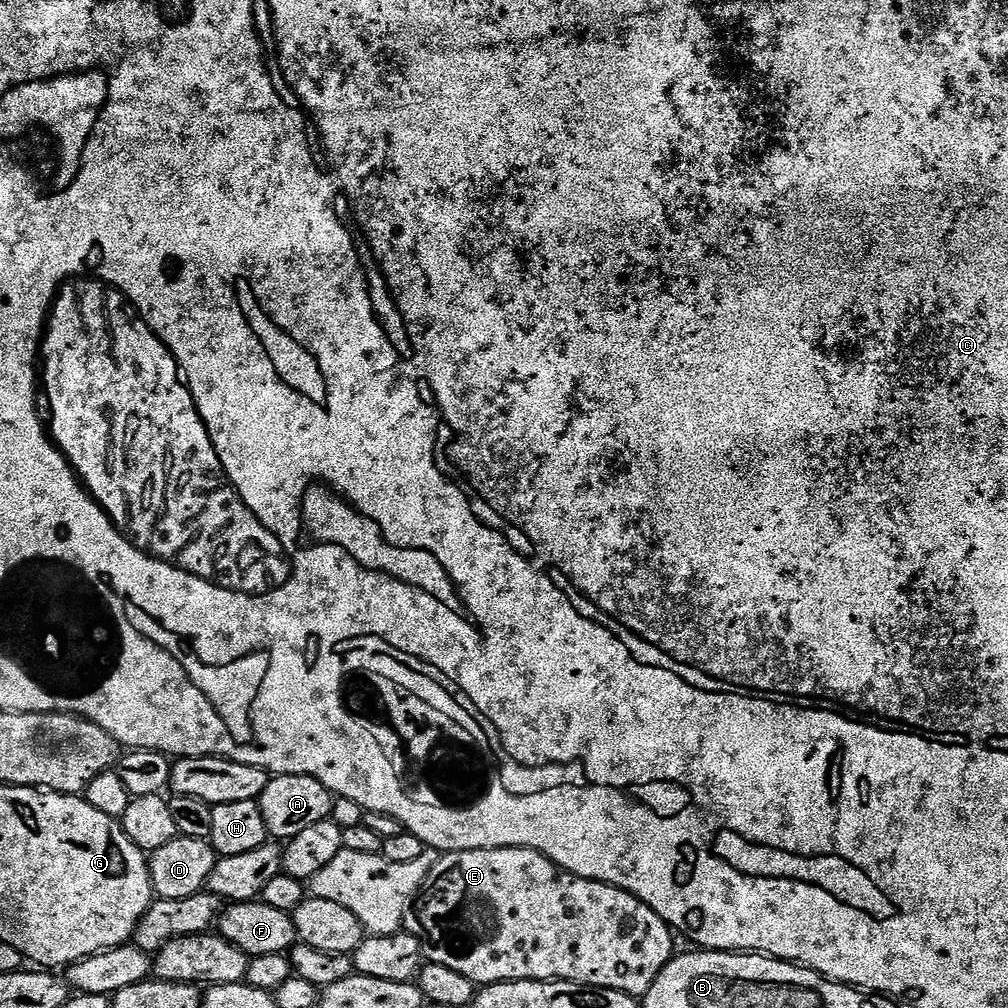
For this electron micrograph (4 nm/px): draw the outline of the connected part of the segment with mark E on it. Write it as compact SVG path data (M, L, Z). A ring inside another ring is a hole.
M483 848L482 850L466 850L465 852L446 852L437 859L436 864L430 870L430 874L424 880L424 884L420 891L416 893L416 899L408 905L404 911L404 927L403 931L409 932L414 938L420 940L421 946L424 947L425 961L433 964L441 964L442 966L450 966L450 970L458 970L458 974L466 974L466 978L470 978L478 986L487 986L490 984L502 984L506 980L574 980L577 984L582 984L590 988L609 988L610 990L618 990L625 992L627 996L635 996L643 998L650 990L650 986L654 982L654 978L658 978L658 974L663 970L674 955L672 950L672 933L673 929L668 927L666 921L658 915L654 910L650 910L650 906L646 906L646 902L639 900L634 894L630 894L621 888L615 888L612 884L603 884L597 880L587 880L581 876L576 876L573 872L562 871L558 865L550 858L546 858L542 853L535 852L533 848Z

